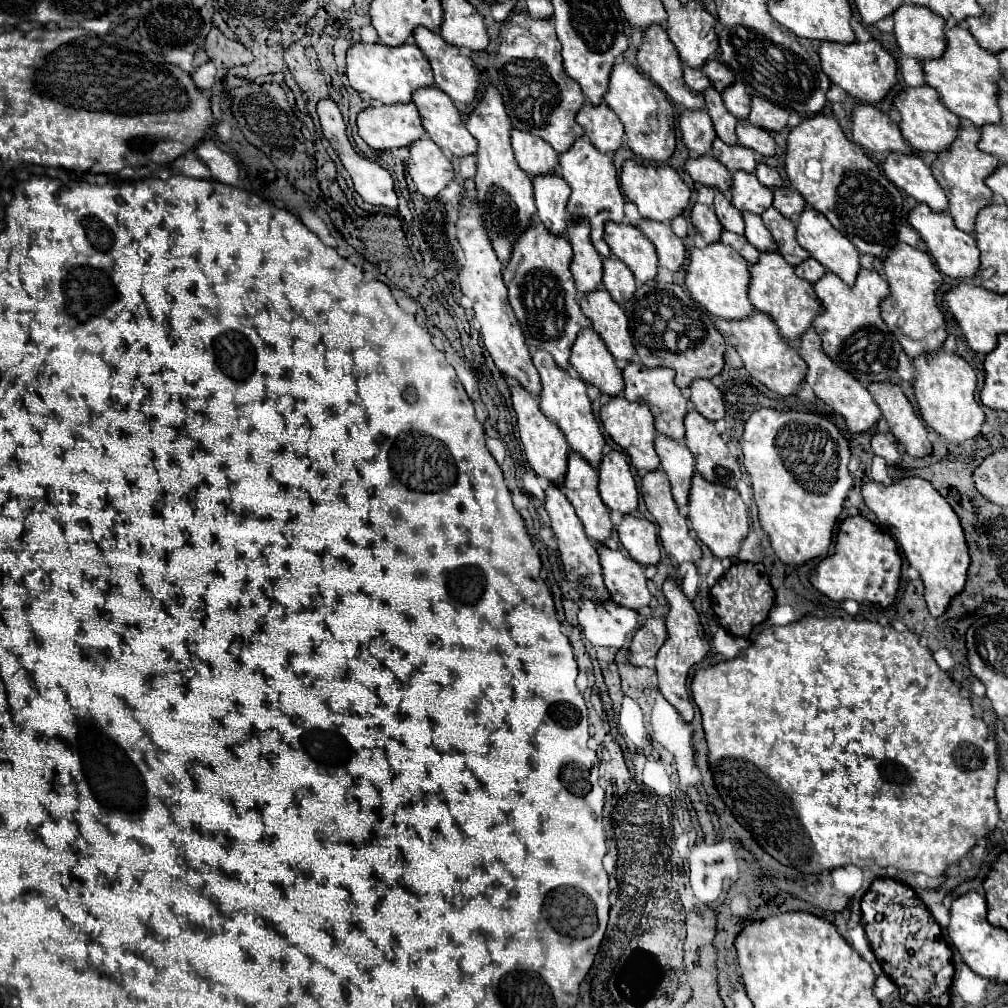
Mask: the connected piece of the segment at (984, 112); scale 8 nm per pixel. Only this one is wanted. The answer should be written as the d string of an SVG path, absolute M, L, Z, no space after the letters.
M953 26L947 30L947 50L937 60L925 60L923 62L927 84L933 86L939 94L943 104L957 114L961 120L971 120L977 128L985 124L999 124L1001 122L1001 110L997 104L999 96L999 78L1001 68L995 54L983 50L977 40L971 36L971 32L963 26Z

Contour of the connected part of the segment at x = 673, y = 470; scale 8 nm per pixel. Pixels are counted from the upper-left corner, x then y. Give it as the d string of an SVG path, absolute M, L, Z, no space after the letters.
M655 436L655 450L661 460L661 470L671 480L673 498L679 508L687 506L689 502L689 490L691 490L691 478L695 474L695 458L693 454L681 444L667 436Z

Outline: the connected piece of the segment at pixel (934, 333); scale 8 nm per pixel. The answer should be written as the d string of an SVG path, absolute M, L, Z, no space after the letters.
M899 242L891 250L883 266L891 288L891 296L881 304L881 316L885 324L895 334L901 348L911 360L935 352L947 340L945 318L937 306L937 296L935 296L943 284L943 274L935 268L927 252L917 250L905 242Z

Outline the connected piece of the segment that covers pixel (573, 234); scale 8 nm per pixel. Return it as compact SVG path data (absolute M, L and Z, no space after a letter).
M571 220L567 228L567 240L575 252L571 262L571 272L579 294L597 290L601 286L603 262L591 244L587 224L579 224L579 220Z

